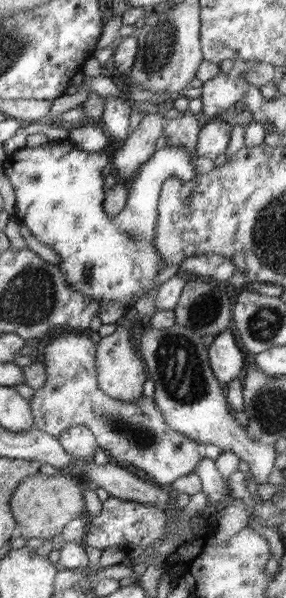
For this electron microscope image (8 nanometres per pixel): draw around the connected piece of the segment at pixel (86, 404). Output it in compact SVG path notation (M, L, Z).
M63 330L46 337L40 346L40 358L46 370L46 382L29 401L32 407L35 426L54 437L60 437L75 425L83 425L98 438L101 448L110 460L135 470L155 484L169 488L182 477L189 476L203 459L203 448L186 434L180 433L169 425L157 403L150 398L127 402L110 397L100 386L96 370L97 345L92 342L90 333Z

